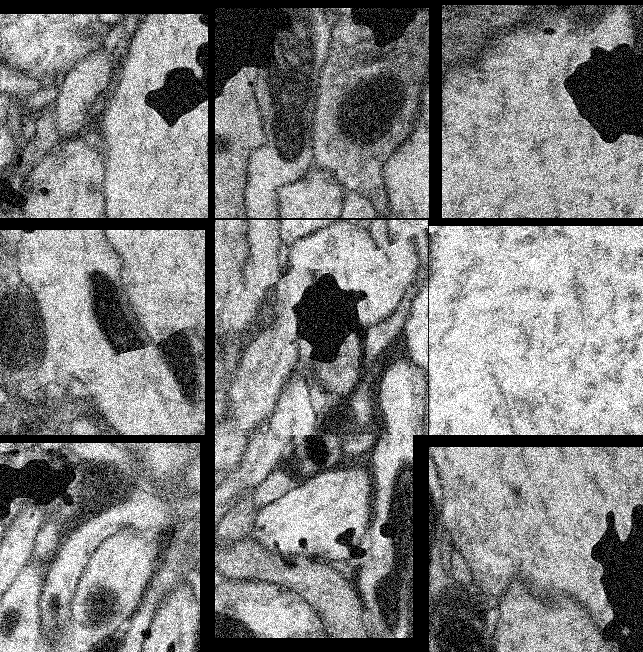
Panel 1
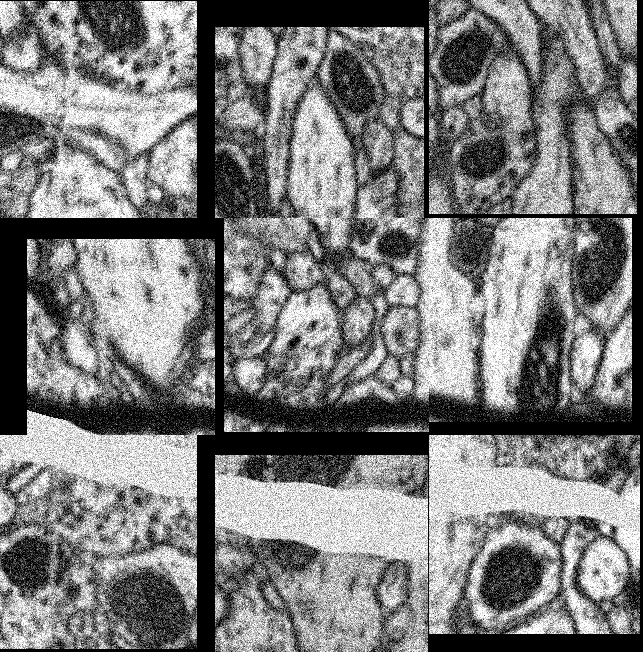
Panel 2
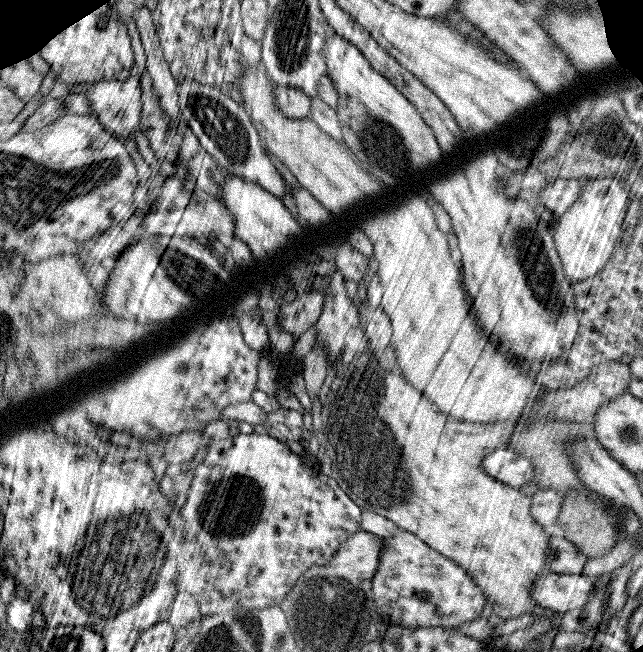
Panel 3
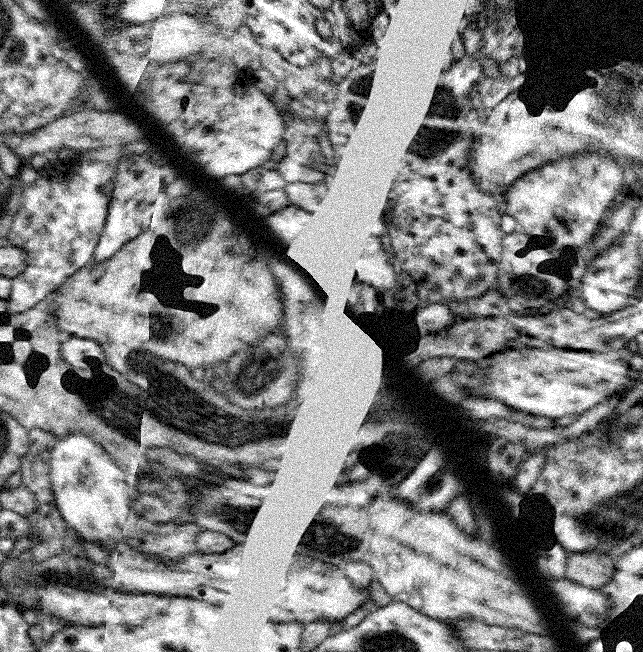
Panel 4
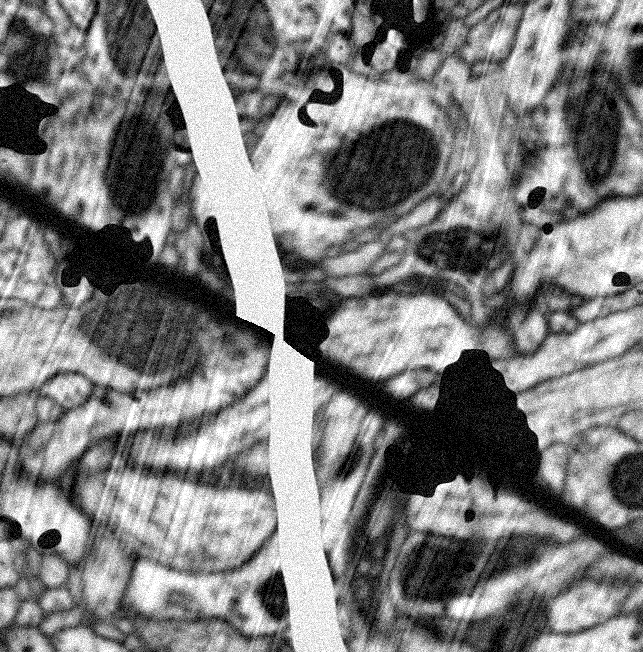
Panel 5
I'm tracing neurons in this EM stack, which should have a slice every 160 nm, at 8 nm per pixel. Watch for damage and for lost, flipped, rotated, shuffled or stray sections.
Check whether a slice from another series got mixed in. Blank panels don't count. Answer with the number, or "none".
1

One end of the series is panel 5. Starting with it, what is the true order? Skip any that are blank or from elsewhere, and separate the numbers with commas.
5, 3, 2, 4

